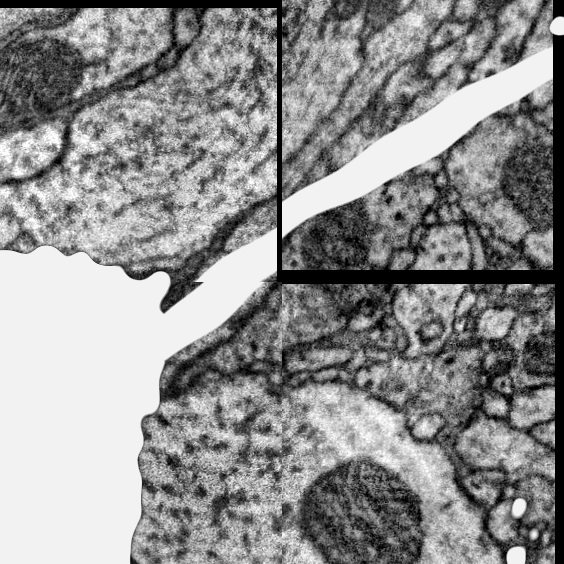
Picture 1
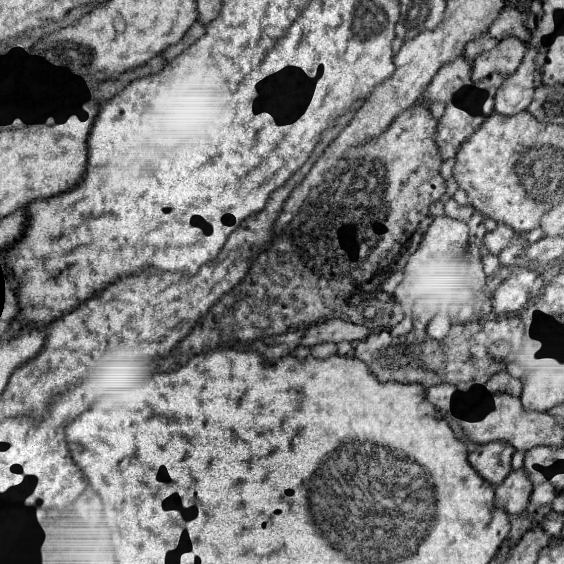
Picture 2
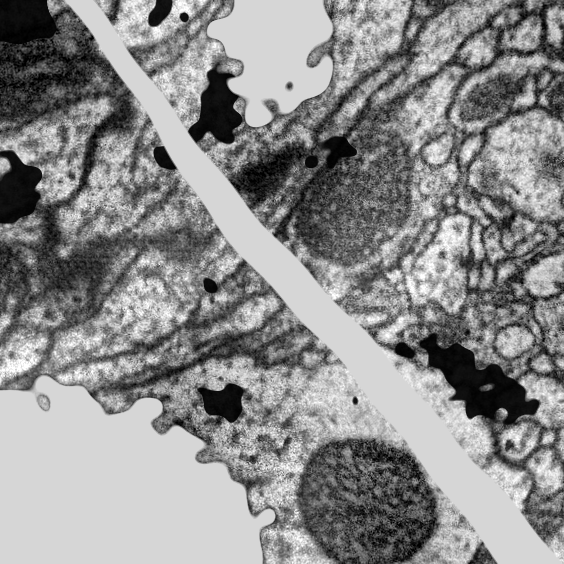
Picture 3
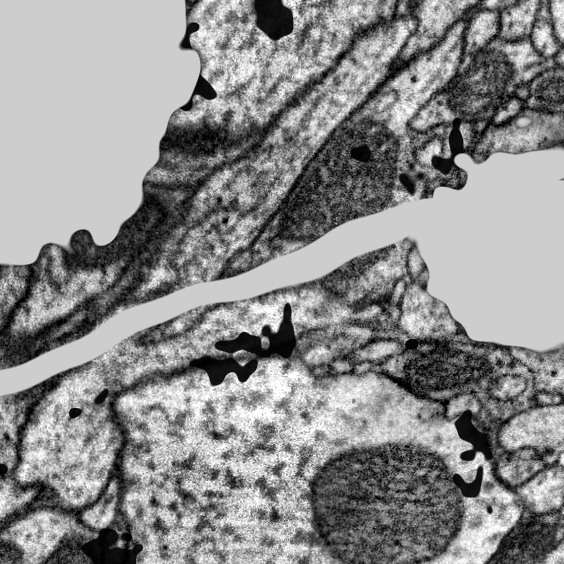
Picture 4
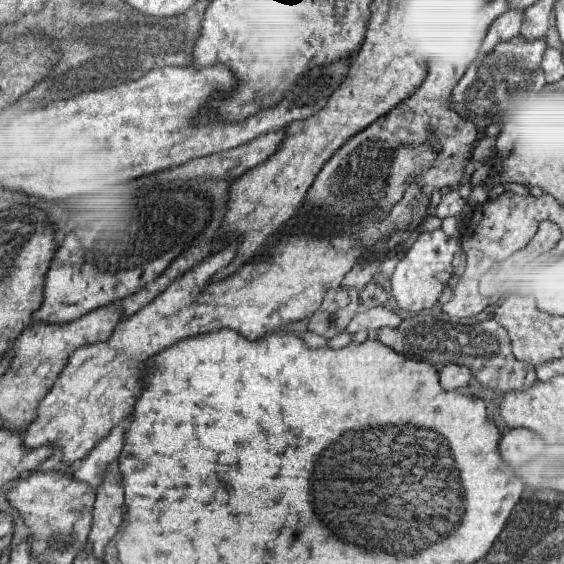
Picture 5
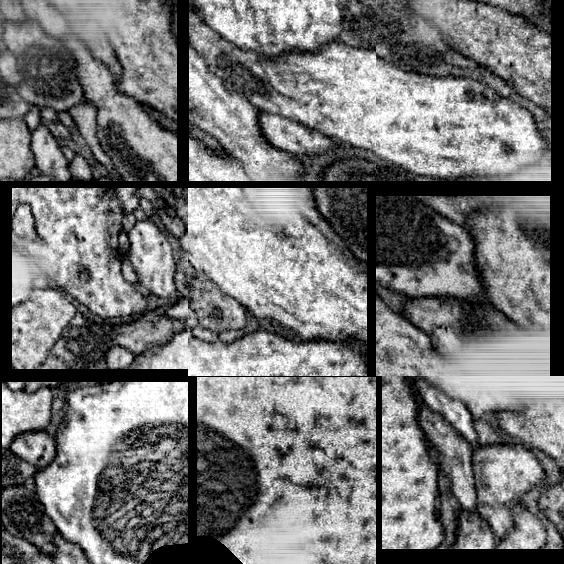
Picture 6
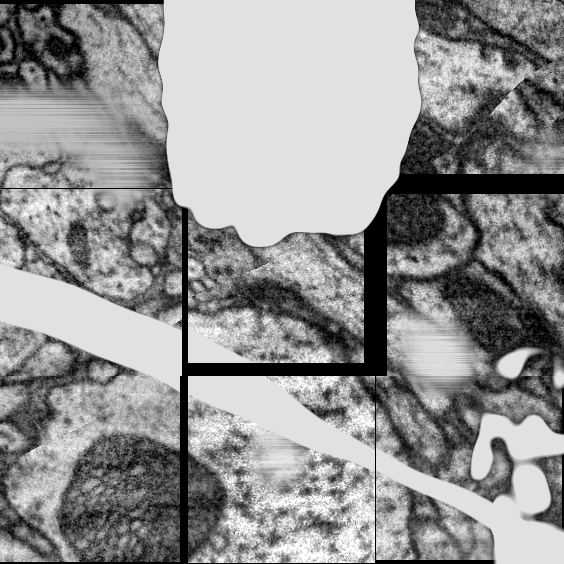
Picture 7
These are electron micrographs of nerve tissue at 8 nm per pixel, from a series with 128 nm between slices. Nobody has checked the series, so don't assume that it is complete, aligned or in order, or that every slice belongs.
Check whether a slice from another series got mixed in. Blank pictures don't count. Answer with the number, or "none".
none

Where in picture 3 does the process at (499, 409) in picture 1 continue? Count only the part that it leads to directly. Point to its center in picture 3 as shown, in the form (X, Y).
(543, 363)

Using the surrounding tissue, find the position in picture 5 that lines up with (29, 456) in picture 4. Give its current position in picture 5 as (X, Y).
(21, 436)

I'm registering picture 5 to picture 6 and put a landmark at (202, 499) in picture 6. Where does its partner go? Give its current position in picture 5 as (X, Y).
(369, 498)

